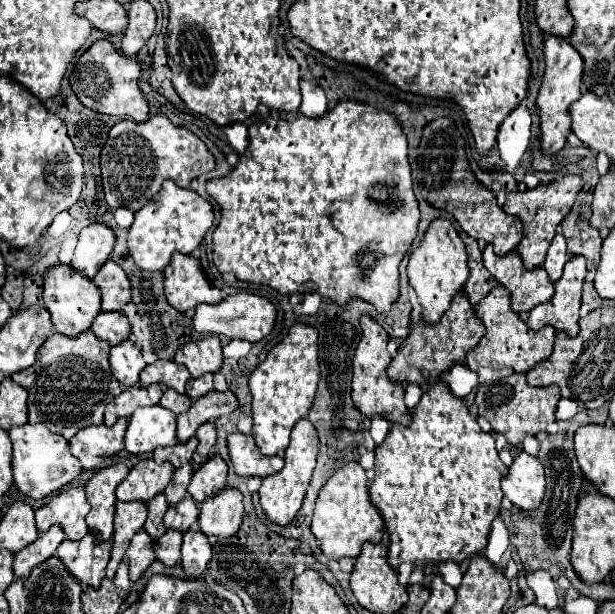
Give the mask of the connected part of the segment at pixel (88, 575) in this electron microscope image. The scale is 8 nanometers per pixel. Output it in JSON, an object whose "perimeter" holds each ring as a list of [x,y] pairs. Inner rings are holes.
{"perimeter":[[[90,531],[80,541],[62,541],[56,555],[80,585],[98,589],[106,577],[110,549],[112,541],[102,541]]]}

